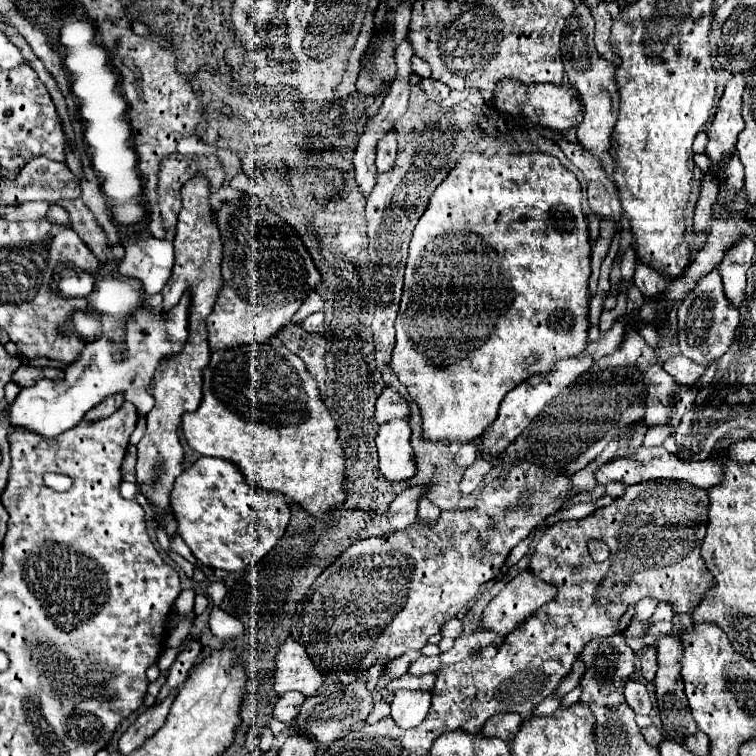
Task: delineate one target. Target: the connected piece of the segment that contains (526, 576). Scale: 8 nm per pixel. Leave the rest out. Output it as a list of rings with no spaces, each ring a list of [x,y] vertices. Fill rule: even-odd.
[[[519,573],[483,611],[481,627],[507,635],[535,609],[555,599],[557,589],[533,573]]]

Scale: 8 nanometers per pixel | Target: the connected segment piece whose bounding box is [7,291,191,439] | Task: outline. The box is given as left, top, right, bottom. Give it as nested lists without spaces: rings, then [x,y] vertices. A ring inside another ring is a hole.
[[[187,291],[183,299],[169,311],[151,309],[147,305],[139,307],[127,319],[123,343],[103,343],[106,336],[102,336],[97,341],[87,343],[83,353],[79,353],[79,357],[71,365],[63,367],[63,377],[59,381],[43,377],[33,385],[23,387],[15,401],[7,407],[9,425],[33,431],[47,439],[55,439],[57,435],[75,427],[89,409],[115,393],[121,393],[125,401],[133,403],[139,415],[145,415],[153,407],[153,395],[149,387],[155,369],[171,355],[177,355],[187,341],[189,305],[191,303]]]

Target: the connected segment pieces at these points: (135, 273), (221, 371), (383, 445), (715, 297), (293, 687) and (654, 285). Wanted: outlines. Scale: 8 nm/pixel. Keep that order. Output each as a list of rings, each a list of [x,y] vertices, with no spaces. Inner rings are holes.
[[[129,233],[123,237],[123,247],[125,257],[119,273],[141,281],[145,295],[161,293],[173,269],[173,243],[147,233]]]
[[[263,343],[211,353],[211,363],[203,371],[203,403],[197,411],[183,413],[181,427],[189,447],[199,455],[233,461],[249,485],[281,493],[317,519],[331,521],[331,511],[345,507],[345,451],[337,441],[337,423],[321,401],[313,375],[285,347]]]
[[[397,419],[379,427],[377,433],[379,469],[387,481],[399,483],[415,475],[415,453],[411,449],[409,421]]]
[[[719,269],[705,273],[699,279],[699,285],[695,285],[695,289],[679,303],[677,327],[681,355],[705,369],[729,349],[735,337],[735,329],[739,327],[739,311],[733,305],[727,305],[727,297],[723,297],[723,281],[719,277]]]
[[[287,639],[275,661],[275,691],[285,695],[287,691],[299,691],[305,697],[317,693],[323,685],[323,675],[307,657],[307,651],[295,639]]]
[[[637,261],[635,265],[635,285],[639,287],[639,291],[647,301],[657,299],[667,289],[667,283],[659,277],[659,273],[649,265],[643,265],[641,261]]]

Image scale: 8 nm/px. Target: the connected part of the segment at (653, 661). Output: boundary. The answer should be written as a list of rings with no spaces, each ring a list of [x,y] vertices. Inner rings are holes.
[[[651,645],[645,649],[643,657],[641,657],[641,677],[649,683],[653,683],[657,673],[657,649]]]

